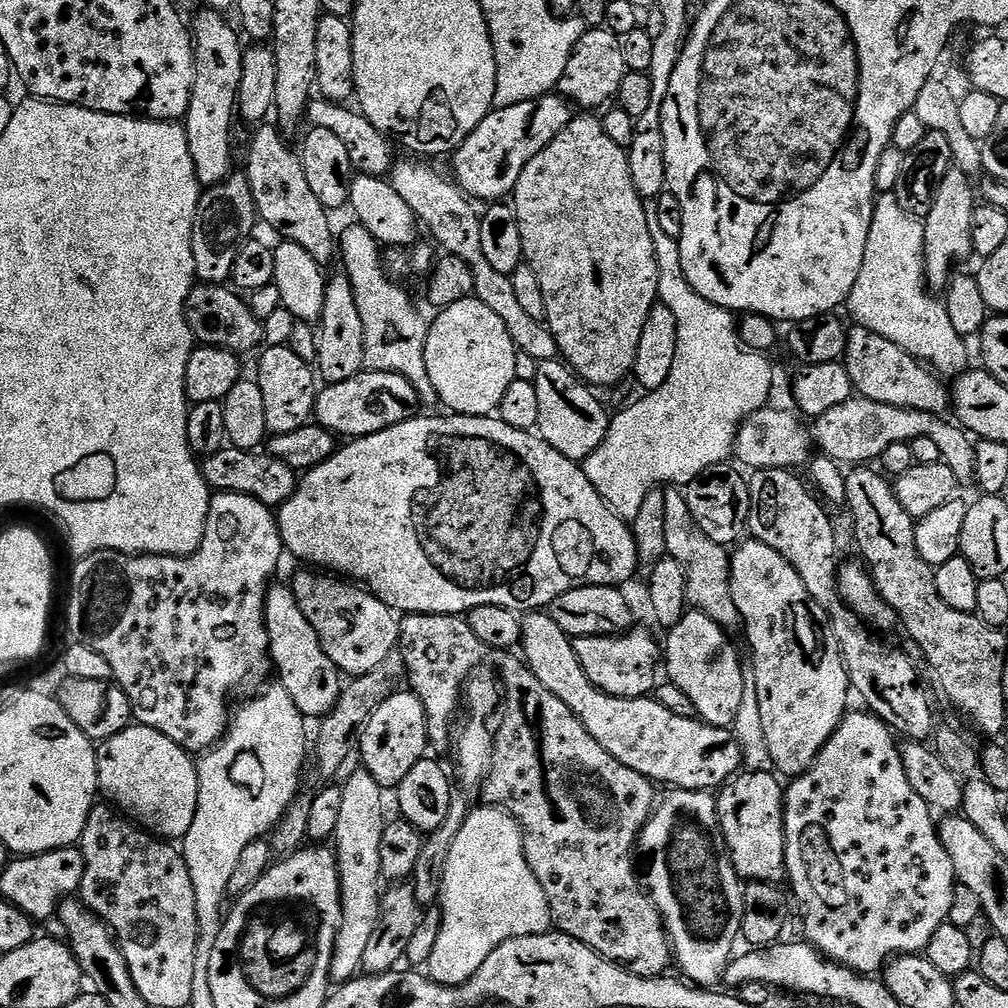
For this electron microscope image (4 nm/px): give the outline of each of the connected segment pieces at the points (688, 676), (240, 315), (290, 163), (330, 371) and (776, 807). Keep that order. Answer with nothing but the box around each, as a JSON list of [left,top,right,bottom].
[[662,610,743,729],[184,283,264,354],[243,126,338,266],[315,274,366,385],[716,770,786,884]]

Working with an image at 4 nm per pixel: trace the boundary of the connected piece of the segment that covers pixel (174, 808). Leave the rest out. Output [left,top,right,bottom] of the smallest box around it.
[97,724,198,842]

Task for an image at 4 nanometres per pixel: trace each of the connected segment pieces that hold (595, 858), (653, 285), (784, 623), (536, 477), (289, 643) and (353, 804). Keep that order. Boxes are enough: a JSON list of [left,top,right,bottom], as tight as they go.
[[482,658,674,976],[510,115,658,389],[731,538,850,778],[278,414,640,616],[266,583,342,718],[330,770,386,986]]

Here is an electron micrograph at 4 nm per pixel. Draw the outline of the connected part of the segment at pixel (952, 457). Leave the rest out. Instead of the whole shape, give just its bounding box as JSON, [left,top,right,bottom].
[812,395,976,485]

